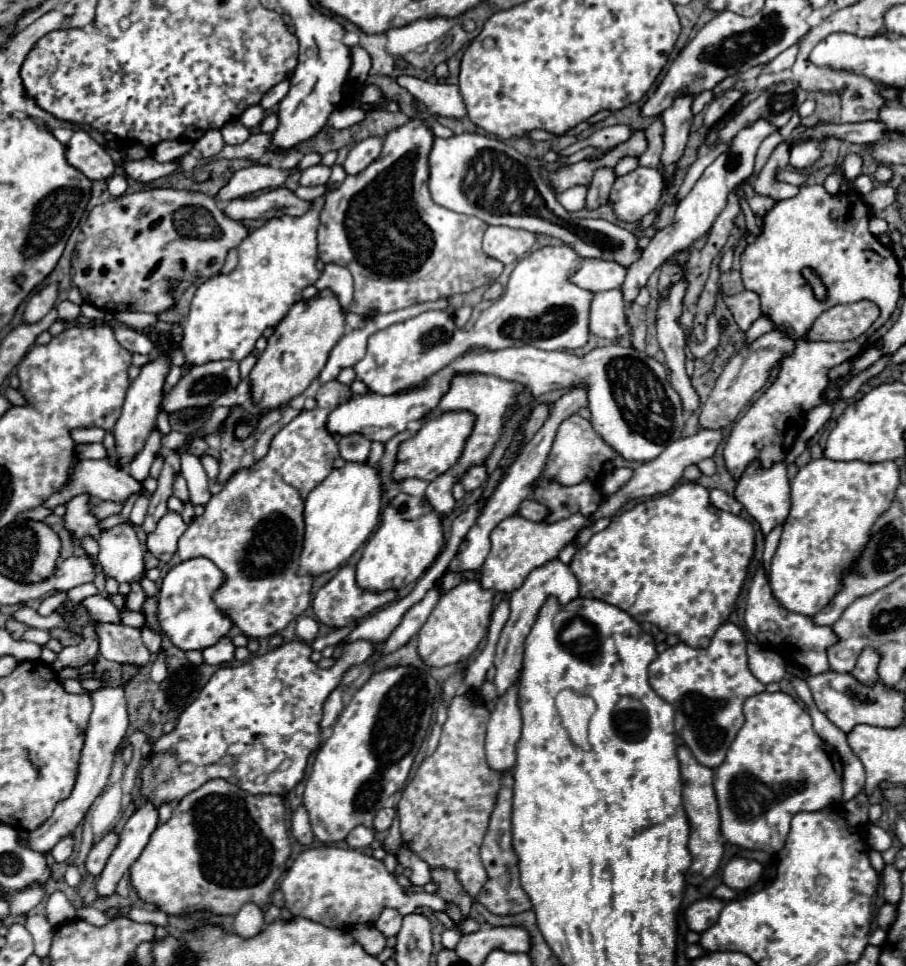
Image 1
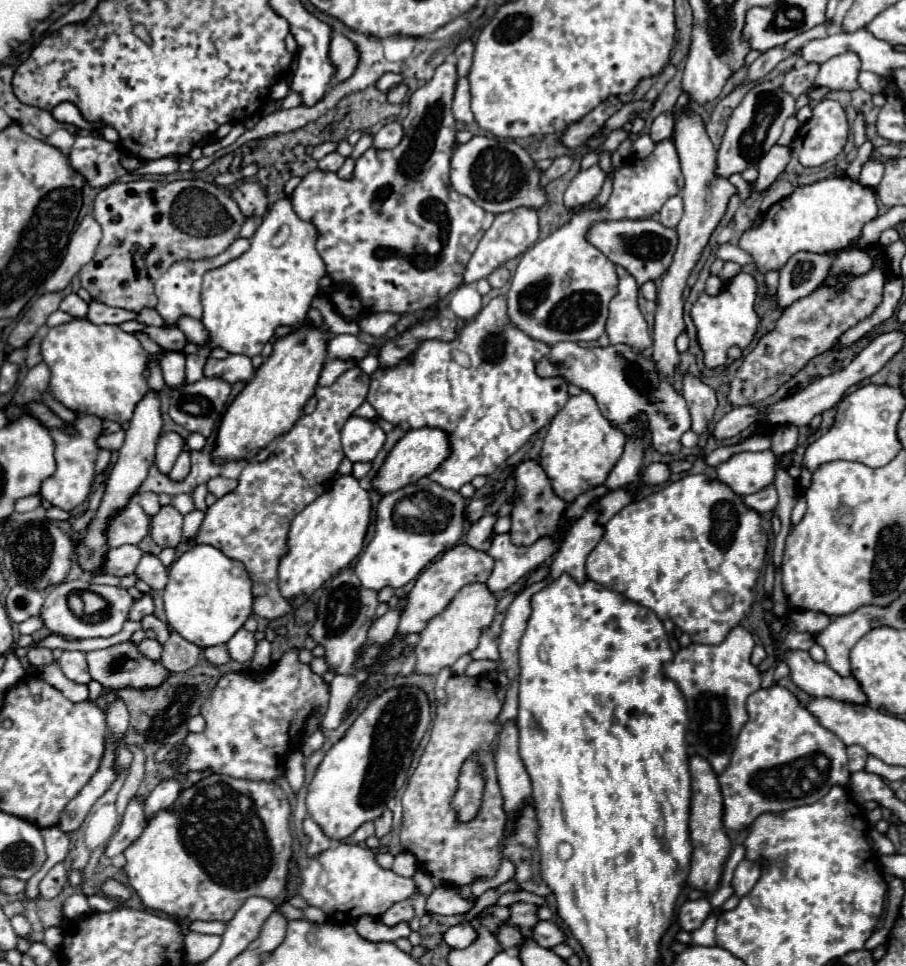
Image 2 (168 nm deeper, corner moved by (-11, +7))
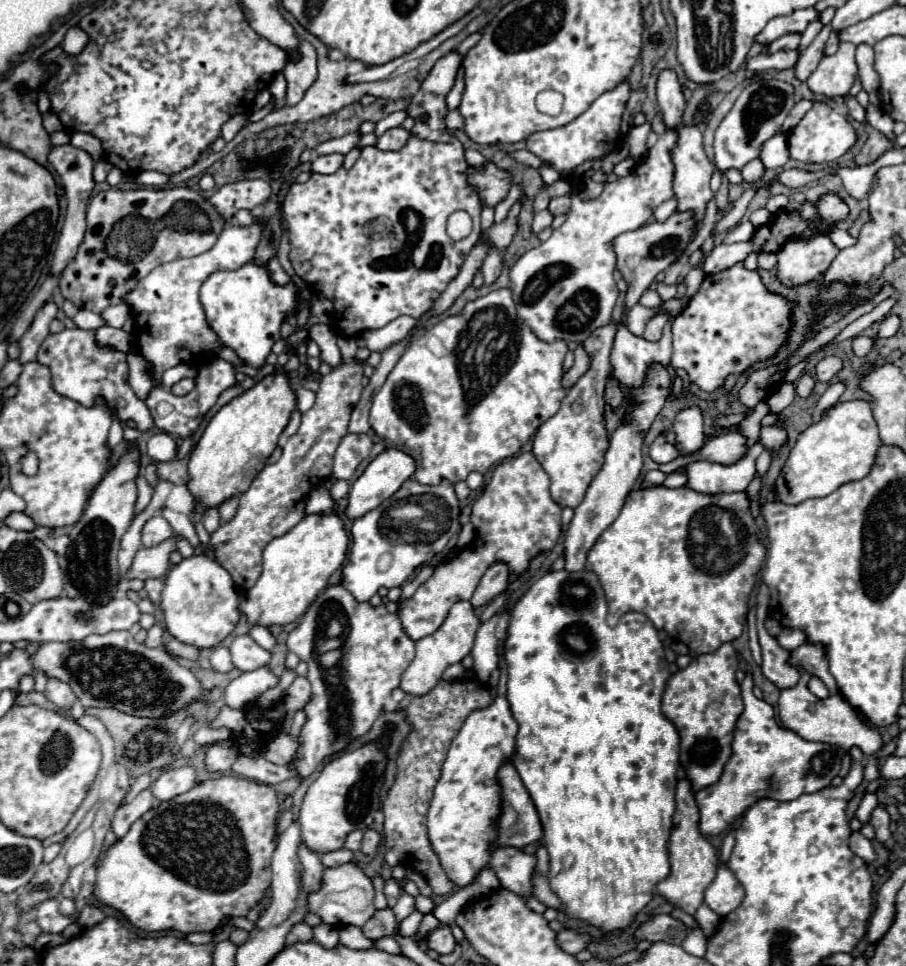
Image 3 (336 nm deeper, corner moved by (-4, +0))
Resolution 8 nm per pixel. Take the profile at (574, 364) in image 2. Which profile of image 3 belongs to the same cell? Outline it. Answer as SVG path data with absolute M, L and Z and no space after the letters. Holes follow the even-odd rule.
M659 435L659 437L651 443L651 447L649 447L649 457L651 457L655 463L663 465L663 463L669 463L669 461L677 459L677 457L679 457L679 451L677 451L675 445L667 443L667 439L665 439L663 435Z

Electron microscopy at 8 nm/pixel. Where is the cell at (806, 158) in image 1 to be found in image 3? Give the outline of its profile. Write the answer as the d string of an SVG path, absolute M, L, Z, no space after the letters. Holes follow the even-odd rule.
M815 103L813 109L799 121L799 125L787 133L787 143L789 143L791 157L797 161L831 163L831 161L843 157L857 143L857 131L845 119L845 115L837 113L835 109L831 109L823 103Z

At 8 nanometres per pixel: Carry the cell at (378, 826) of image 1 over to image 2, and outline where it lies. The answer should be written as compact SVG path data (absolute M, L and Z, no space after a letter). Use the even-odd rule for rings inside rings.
M386 808L386 810L382 812L382 816L374 820L374 824L376 824L376 836L378 836L378 838L382 838L384 834L388 834L390 828L392 828L392 810Z

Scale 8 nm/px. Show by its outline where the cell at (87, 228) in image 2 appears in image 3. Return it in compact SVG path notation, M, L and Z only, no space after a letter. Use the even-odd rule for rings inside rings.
M61 145L61 147L53 147L49 151L49 163L51 167L57 171L61 185L65 189L65 197L67 197L67 215L65 215L65 223L59 235L59 243L57 243L57 251L53 257L53 267L51 271L55 275L59 275L63 271L63 267L71 261L71 255L75 255L75 247L79 247L79 243L83 241L83 231L85 231L85 211L87 211L87 203L91 199L91 191L95 187L93 183L93 159L83 151L77 149L73 145Z

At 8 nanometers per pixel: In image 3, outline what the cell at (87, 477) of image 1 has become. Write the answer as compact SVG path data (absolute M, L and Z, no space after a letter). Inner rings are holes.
M163 509L163 513L161 513L161 515L169 521L169 525L173 527L173 531L175 531L177 535L185 537L185 539L191 543L191 547L193 547L193 549L197 549L197 547L201 545L201 541L199 541L199 537L197 537L197 533L195 533L195 527L193 527L193 523L191 523L191 519L189 519L187 515L175 513L175 511L171 511L171 509Z

